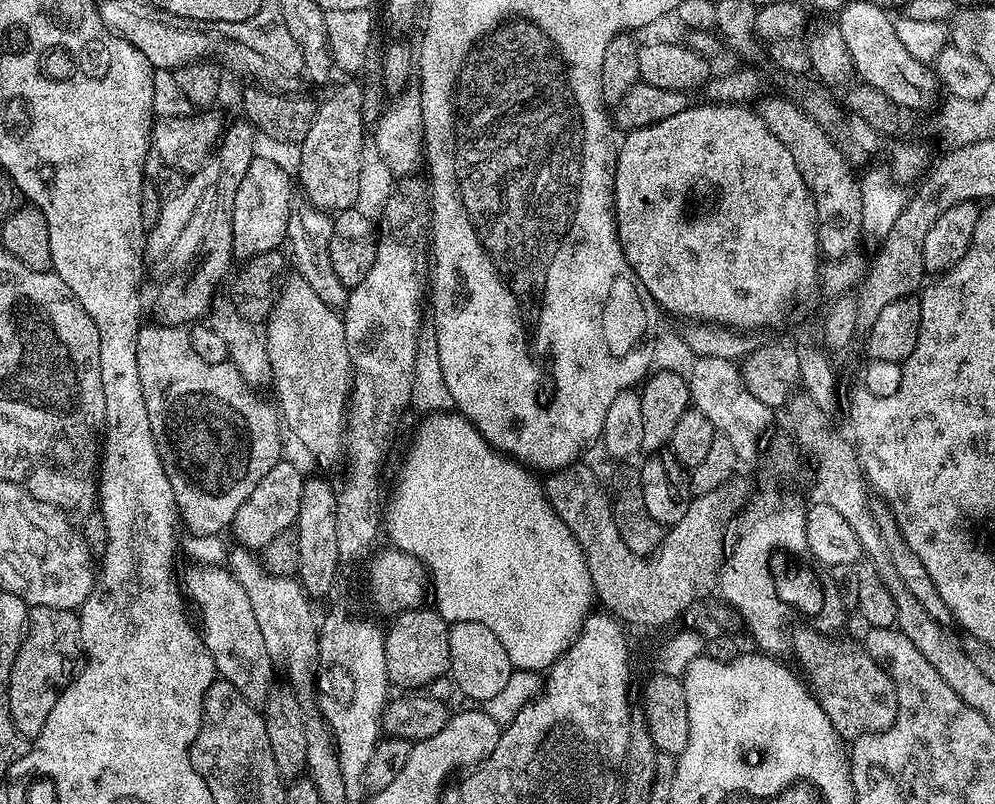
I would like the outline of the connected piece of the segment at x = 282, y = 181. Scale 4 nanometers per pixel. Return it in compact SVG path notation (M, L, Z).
M258 154L250 162L250 167L246 169L246 178L242 178L242 186L238 186L238 194L234 194L234 250L232 251L233 257L237 261L243 262L251 258L251 256L257 256L263 252L275 252L287 241L288 238L288 220L291 218L294 205L292 205L292 184L294 188L294 180L288 177L288 172L279 164L276 160L271 160L270 157L264 156L264 154Z

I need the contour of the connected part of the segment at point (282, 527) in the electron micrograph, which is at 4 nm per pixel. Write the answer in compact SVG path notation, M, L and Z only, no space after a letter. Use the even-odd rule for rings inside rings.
M288 458L275 464L270 474L266 474L266 478L254 486L254 494L250 494L250 498L238 506L238 514L230 525L230 532L236 535L235 543L249 550L262 550L273 538L278 538L278 534L289 531L298 518L305 479L305 473L300 473Z

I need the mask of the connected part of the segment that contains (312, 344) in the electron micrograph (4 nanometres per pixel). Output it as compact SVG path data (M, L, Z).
M299 278L285 279L272 305L272 312L266 321L266 343L272 367L274 393L280 399L278 412L282 424L296 435L296 440L308 452L341 451L346 436L346 409L350 403L348 383L354 380L350 354L346 350L346 334L341 313L328 308L314 290Z

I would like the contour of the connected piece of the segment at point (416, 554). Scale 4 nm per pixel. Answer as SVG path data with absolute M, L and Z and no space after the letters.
M455 410L447 412L434 412L423 417L424 421L416 428L416 437L408 448L408 457L400 468L400 477L396 480L396 489L392 497L387 497L386 507L382 512L382 528L390 539L391 547L402 550L414 558L418 558L424 565L427 575L430 577L430 588L436 591L434 607L440 617L448 621L449 625L458 622L482 622L502 642L506 654L510 654L510 662L513 669L522 672L543 673L556 663L556 659L576 641L580 631L584 628L584 622L593 611L594 593L590 570L586 566L586 558L582 546L574 538L574 534L558 518L558 514L550 506L548 497L544 494L544 485L523 464L499 453L492 445L487 444L484 435L474 425Z

